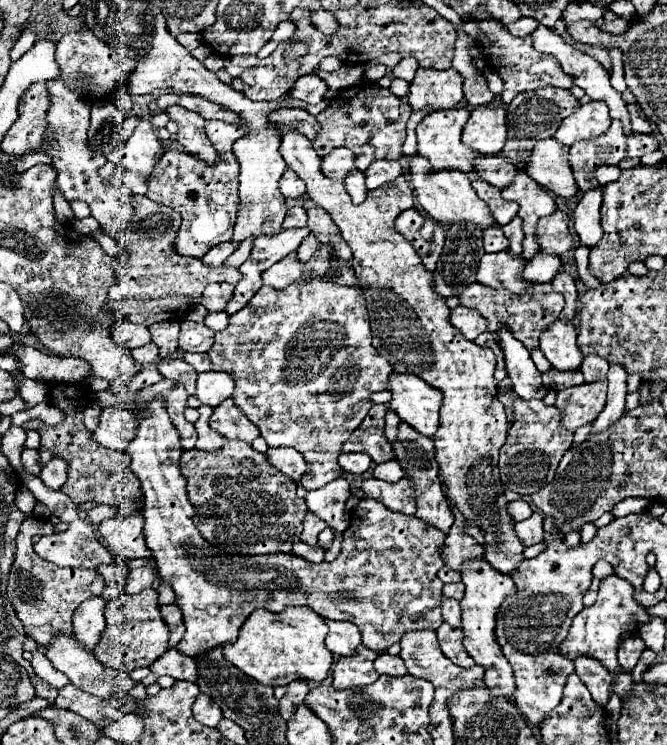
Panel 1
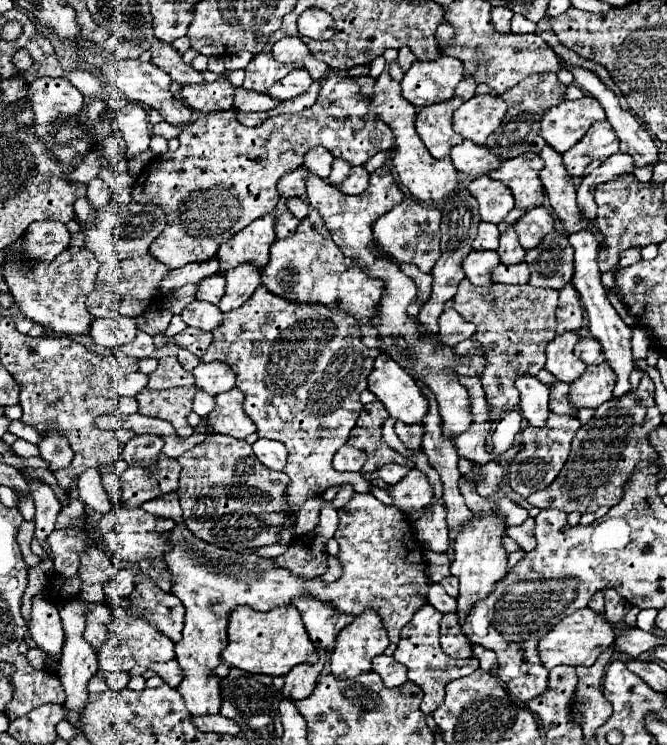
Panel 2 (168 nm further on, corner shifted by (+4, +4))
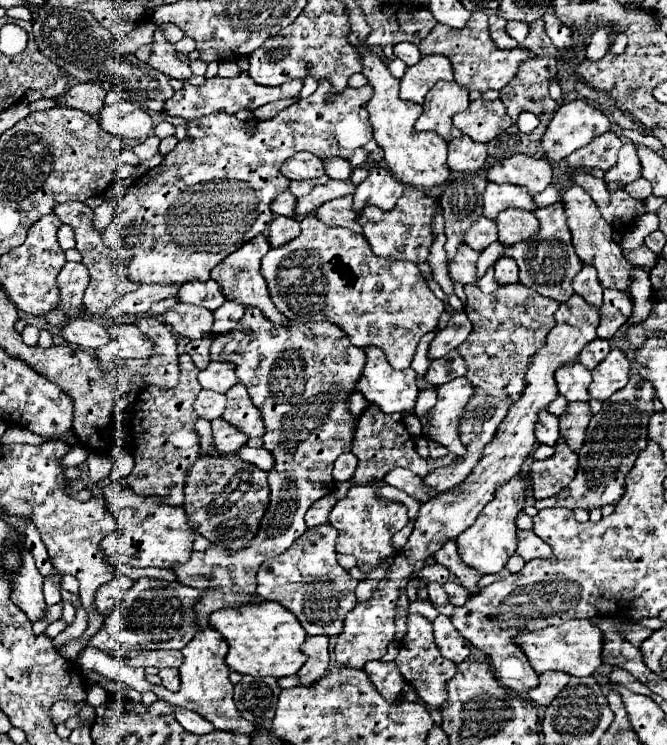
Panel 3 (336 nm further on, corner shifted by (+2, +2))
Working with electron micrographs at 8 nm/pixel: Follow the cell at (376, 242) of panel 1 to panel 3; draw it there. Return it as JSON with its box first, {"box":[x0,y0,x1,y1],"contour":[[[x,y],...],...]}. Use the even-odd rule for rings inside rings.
{"box":[353,166,405,212],"contour":[[[373,166],[369,168],[369,176],[357,186],[355,190],[355,202],[353,210],[361,212],[365,204],[379,206],[381,210],[391,210],[399,196],[403,194],[405,186],[393,178],[393,174],[387,168]]]}

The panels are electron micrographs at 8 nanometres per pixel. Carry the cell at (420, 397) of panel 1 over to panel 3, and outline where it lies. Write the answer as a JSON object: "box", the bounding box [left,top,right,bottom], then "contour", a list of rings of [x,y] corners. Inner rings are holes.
{"box":[357,348,419,414],"contour":[[[365,348],[365,366],[357,384],[357,390],[367,396],[369,402],[377,404],[383,412],[391,414],[391,412],[411,412],[415,408],[415,400],[419,396],[419,388],[415,384],[415,370],[413,368],[405,368],[405,370],[395,370],[391,368],[391,364],[387,364],[385,354],[379,348]]]}

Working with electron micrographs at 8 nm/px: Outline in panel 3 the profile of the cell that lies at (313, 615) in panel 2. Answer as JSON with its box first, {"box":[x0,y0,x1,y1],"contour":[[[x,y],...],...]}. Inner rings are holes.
{"box":[257,524,357,636],"contour":[[[321,524],[307,530],[295,544],[263,564],[257,574],[257,594],[263,600],[279,602],[283,608],[293,612],[307,634],[327,634],[337,636],[343,630],[343,618],[355,608],[355,588],[357,580],[339,566],[335,552],[337,530],[331,524]]]}

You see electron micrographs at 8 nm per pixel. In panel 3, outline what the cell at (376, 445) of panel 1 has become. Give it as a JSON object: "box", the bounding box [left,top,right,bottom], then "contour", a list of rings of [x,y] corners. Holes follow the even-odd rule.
{"box":[335,404,455,498],"contour":[[[369,404],[369,408],[363,412],[363,416],[357,422],[355,428],[355,438],[353,438],[353,454],[359,458],[359,466],[355,470],[355,478],[347,484],[335,484],[335,496],[343,498],[345,492],[351,488],[351,484],[379,484],[385,474],[397,466],[401,468],[409,468],[419,476],[427,476],[431,470],[439,468],[439,466],[447,466],[451,462],[455,462],[455,454],[447,454],[439,460],[433,458],[421,458],[415,450],[415,442],[411,438],[411,434],[407,432],[405,424],[403,424],[403,416],[401,414],[385,414],[379,412],[379,408],[375,408],[375,404]]]}

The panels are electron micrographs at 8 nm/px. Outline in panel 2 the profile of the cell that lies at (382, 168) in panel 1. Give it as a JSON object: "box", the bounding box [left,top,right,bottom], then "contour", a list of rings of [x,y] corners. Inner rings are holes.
{"box":[339,166,369,194],"contour":[[[357,166],[351,170],[351,176],[339,184],[339,190],[345,194],[361,194],[369,188],[369,172],[365,170],[365,166]]]}

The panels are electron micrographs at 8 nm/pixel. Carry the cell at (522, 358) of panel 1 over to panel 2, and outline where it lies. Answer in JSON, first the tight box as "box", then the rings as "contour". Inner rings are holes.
{"box":[515,374,549,426],"contour":[[[523,374],[515,380],[515,386],[519,390],[519,408],[523,418],[531,424],[531,426],[545,426],[545,420],[549,416],[549,388],[539,382],[537,376],[529,376]]]}

